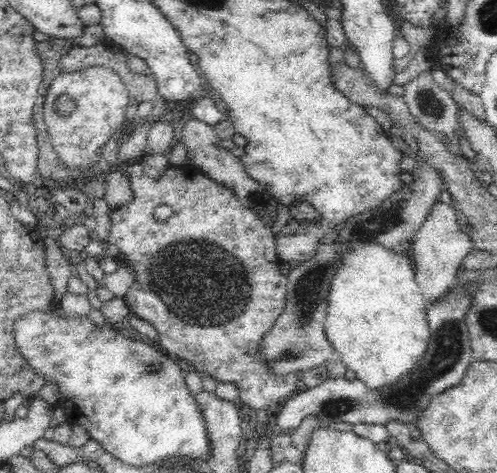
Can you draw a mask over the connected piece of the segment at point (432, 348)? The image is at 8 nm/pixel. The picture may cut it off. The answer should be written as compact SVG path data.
M478 282L458 284L434 303L427 303L427 325L430 327L430 342L427 343L426 354L416 364L415 369L401 379L386 387L370 390L360 379L344 379L330 377L315 387L303 388L279 408L275 416L275 426L282 432L292 434L302 420L315 416L328 424L329 422L348 422L348 424L383 425L388 420L399 420L414 423L421 412L429 405L430 397L456 386L471 364L473 352L469 330L465 323L466 310L472 304L472 293L469 287Z

